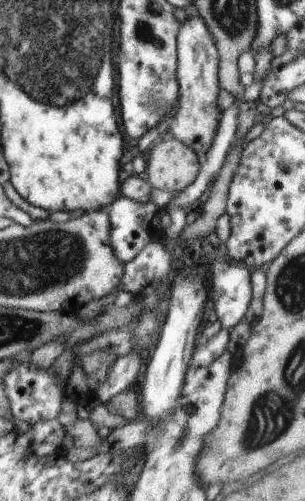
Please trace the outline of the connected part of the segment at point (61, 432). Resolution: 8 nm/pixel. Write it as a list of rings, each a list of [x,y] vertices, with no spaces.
[[[41,419],[31,425],[29,432],[31,440],[31,453],[37,457],[49,457],[57,453],[57,450],[63,452],[63,440],[66,435],[66,429],[56,419]]]

